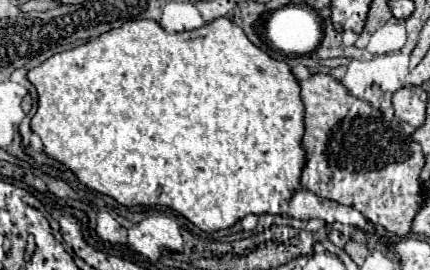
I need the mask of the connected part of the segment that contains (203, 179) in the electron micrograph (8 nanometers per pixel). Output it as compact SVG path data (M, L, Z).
M219 17L209 25L203 25L199 29L183 31L183 33L167 33L159 23L151 19L141 19L141 21L129 21L127 25L113 29L109 33L99 35L97 39L79 45L75 49L57 53L43 61L39 67L31 69L27 73L27 79L33 83L37 89L37 113L31 119L31 131L37 133L45 145L47 157L59 161L67 169L71 169L77 179L87 185L93 191L99 191L103 195L113 197L121 205L163 205L169 207L183 217L187 217L195 227L201 231L213 233L225 227L231 227L245 215L263 215L263 213L288 214L295 219L307 221L307 219L321 219L325 223L341 223L341 225L351 225L359 227L367 233L373 233L371 221L365 219L357 209L351 209L347 205L341 205L337 201L321 199L319 195L299 189L299 177L303 171L303 147L301 147L301 137L303 137L303 101L299 101L299 83L293 77L289 65L285 61L277 61L269 57L265 51L255 47L247 35L243 33L241 27L237 27L233 21Z

